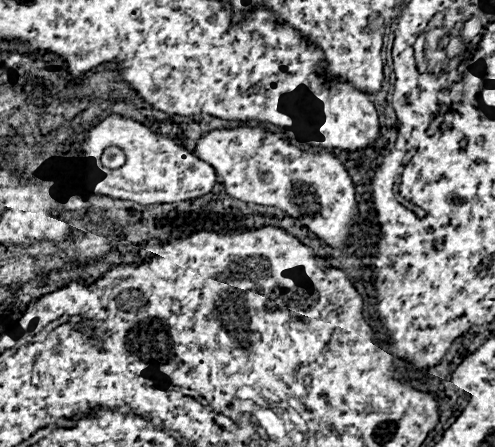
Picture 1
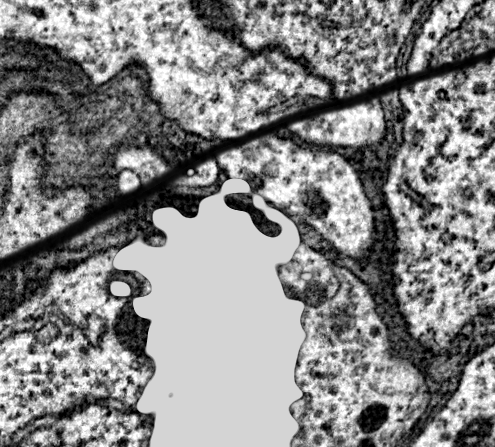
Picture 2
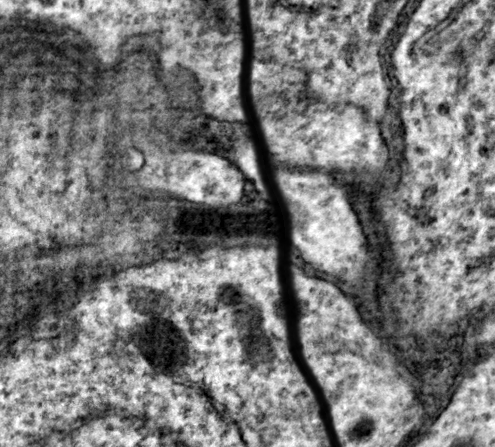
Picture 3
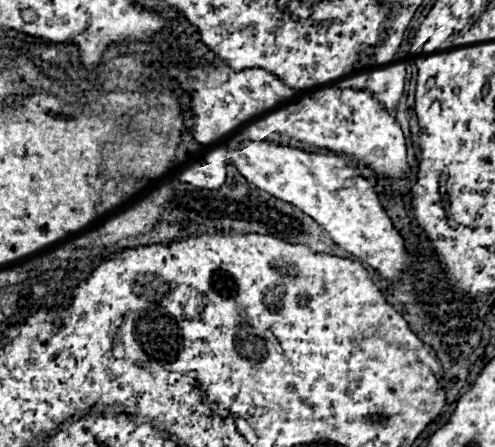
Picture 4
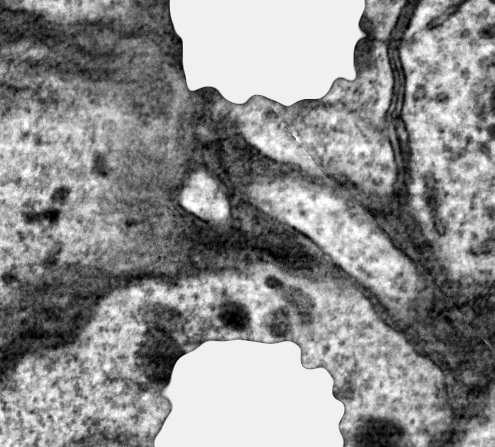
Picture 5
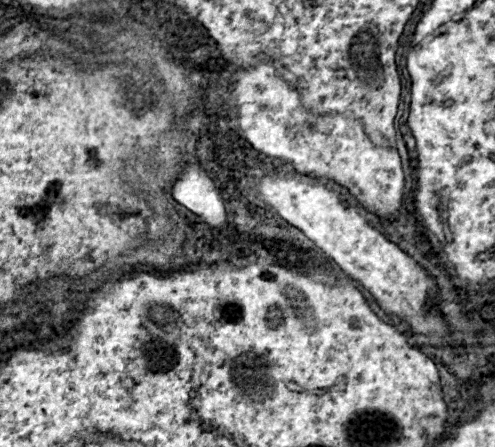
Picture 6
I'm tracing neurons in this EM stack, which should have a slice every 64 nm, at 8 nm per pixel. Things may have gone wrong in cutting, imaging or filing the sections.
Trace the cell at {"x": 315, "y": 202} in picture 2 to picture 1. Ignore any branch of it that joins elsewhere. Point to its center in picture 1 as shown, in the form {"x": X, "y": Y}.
{"x": 259, "y": 167}

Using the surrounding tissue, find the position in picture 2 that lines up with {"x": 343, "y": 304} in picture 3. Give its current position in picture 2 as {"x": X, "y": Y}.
{"x": 360, "y": 292}

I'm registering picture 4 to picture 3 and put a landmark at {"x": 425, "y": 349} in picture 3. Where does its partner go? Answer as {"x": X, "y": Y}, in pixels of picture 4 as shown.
{"x": 446, "y": 333}

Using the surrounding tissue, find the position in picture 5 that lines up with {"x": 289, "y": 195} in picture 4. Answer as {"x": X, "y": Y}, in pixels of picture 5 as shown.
{"x": 292, "y": 220}

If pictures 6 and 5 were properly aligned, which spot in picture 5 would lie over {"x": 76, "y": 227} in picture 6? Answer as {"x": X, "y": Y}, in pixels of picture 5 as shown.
{"x": 83, "y": 234}

